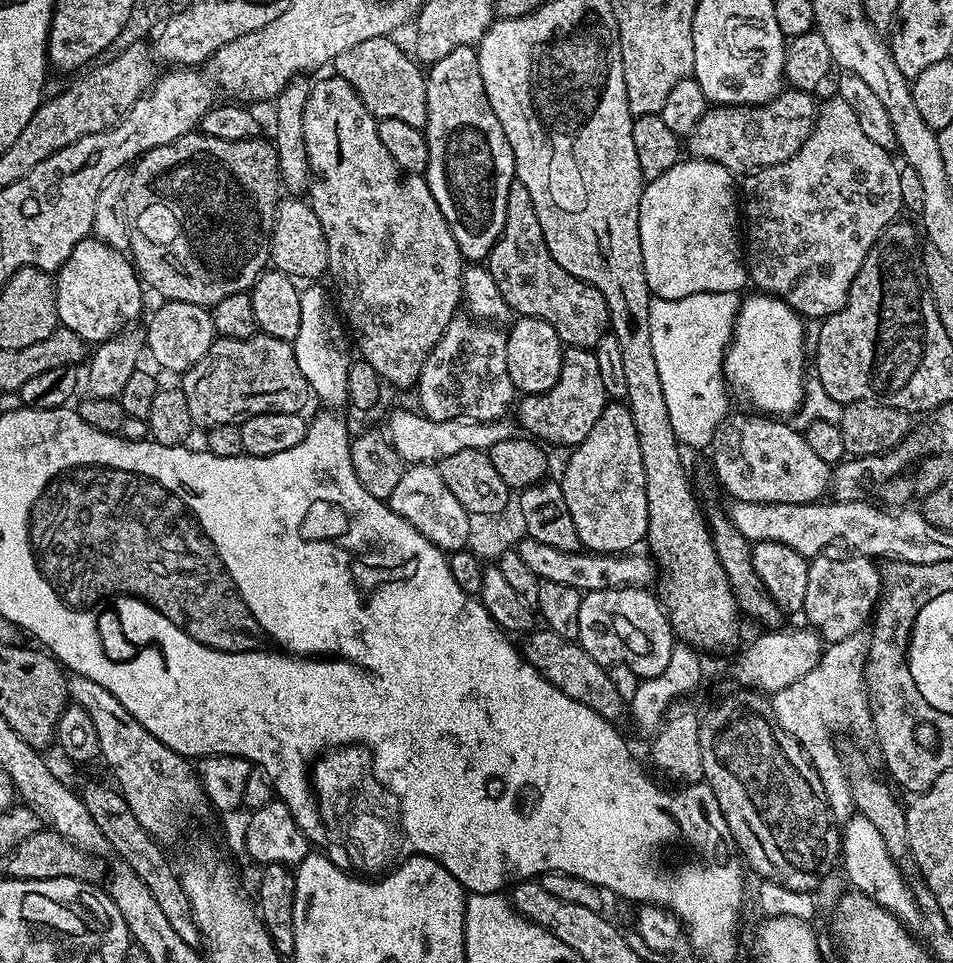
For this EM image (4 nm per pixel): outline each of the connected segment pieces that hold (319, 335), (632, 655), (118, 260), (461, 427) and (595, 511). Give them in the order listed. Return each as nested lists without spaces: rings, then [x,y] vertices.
[[[320,282],[309,283],[300,293],[300,301],[302,326],[298,326],[298,338],[294,342],[298,370],[302,370],[302,378],[308,380],[308,387],[314,393],[315,399],[317,396],[320,400],[333,400],[334,403],[343,405],[348,398],[346,378],[350,363],[349,337],[346,335],[345,325],[341,317],[340,320],[336,317],[336,308]]]
[[[608,588],[583,593],[578,606],[578,643],[595,662],[605,666],[621,664],[630,666],[634,674],[647,678],[662,674],[669,665],[671,650],[674,645],[672,623],[664,611],[661,601],[643,588]]]
[[[89,238],[78,242],[74,250],[70,250],[70,258],[55,273],[56,305],[60,324],[80,335],[85,342],[101,342],[123,333],[140,316],[140,288],[142,281],[127,255],[110,246],[106,242]]]
[[[396,412],[388,420],[386,435],[394,450],[405,465],[432,464],[450,454],[458,454],[458,450],[478,450],[483,452],[494,446],[494,442],[504,442],[506,438],[517,435],[518,428],[508,418],[494,421],[474,421],[467,419],[450,421],[432,421],[430,417],[414,412]]]
[[[609,403],[590,434],[571,452],[559,482],[581,545],[589,553],[609,554],[624,554],[635,549],[635,544],[643,545],[648,534],[646,466],[642,464],[642,446],[627,403]]]

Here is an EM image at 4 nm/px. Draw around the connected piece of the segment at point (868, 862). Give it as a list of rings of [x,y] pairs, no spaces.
[[[853,814],[843,821],[842,831],[840,832],[840,855],[842,868],[848,875],[848,880],[855,891],[866,894],[878,906],[890,910],[904,927],[909,930],[916,930],[921,927],[920,907],[916,904],[916,899],[912,893],[912,887],[909,881],[904,881],[904,876],[900,873],[901,865],[891,856],[882,840],[881,834],[878,834],[877,827],[869,819],[859,814]]]

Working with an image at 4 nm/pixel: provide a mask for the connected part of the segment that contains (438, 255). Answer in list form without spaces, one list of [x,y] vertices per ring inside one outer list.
[[[329,74],[325,80],[318,82],[316,80],[311,85],[309,100],[306,102],[305,108],[306,152],[309,155],[312,175],[310,203],[314,214],[318,214],[318,222],[322,222],[322,230],[328,239],[328,272],[331,275],[336,275],[336,280],[340,283],[340,292],[344,295],[345,306],[348,307],[346,324],[354,340],[354,335],[356,335],[356,340],[360,343],[359,355],[366,362],[370,362],[370,366],[374,366],[374,370],[378,370],[383,383],[393,384],[397,390],[404,390],[404,388],[412,390],[417,387],[427,356],[434,350],[449,322],[457,315],[458,309],[461,307],[466,261],[460,255],[458,242],[454,242],[454,234],[450,230],[446,218],[442,218],[442,210],[438,210],[438,202],[434,202],[434,194],[430,194],[427,179],[414,172],[403,172],[394,162],[394,158],[390,158],[390,154],[386,154],[386,146],[382,146],[381,140],[378,139],[376,122],[377,117],[373,116],[372,111],[360,101],[360,95],[352,89],[350,82],[346,82],[341,76]]]

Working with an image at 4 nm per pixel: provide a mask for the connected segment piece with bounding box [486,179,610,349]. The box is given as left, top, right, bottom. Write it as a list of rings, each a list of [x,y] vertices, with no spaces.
[[[513,180],[508,191],[504,229],[492,247],[486,267],[509,309],[517,317],[529,316],[550,322],[561,344],[595,349],[596,343],[609,331],[606,300],[594,286],[566,274],[566,270],[552,260],[546,238],[542,238],[542,226],[538,222],[534,202],[530,202],[530,190],[526,190],[520,180]]]

